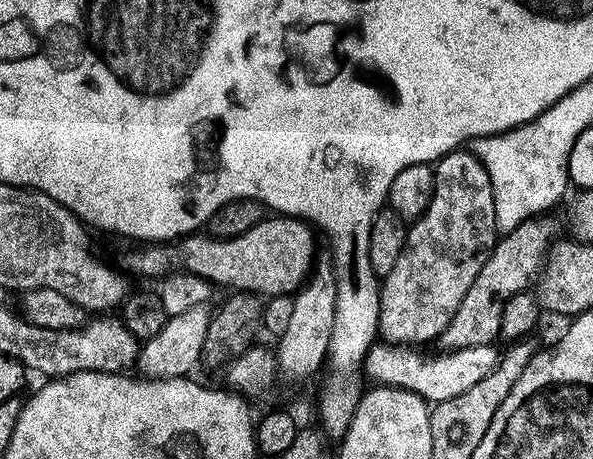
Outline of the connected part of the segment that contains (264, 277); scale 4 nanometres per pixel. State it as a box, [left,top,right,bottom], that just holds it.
[126,214,315,298]

